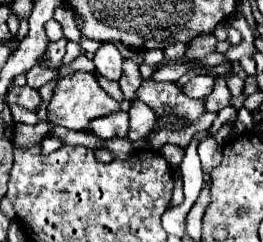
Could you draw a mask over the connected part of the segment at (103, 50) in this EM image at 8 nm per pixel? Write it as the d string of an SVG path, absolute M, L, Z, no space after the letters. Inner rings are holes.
M101 44L101 48L95 52L95 58L93 58L97 70L101 76L105 76L107 80L119 80L121 74L123 74L123 58L119 54L119 50L113 46L113 44Z

